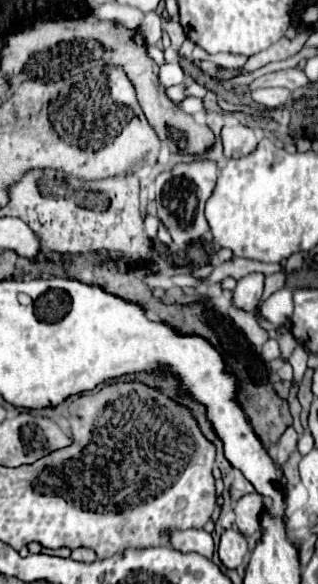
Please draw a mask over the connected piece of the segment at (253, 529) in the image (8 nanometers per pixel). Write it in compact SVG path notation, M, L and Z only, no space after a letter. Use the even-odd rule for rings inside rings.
M247 493L235 503L235 525L243 535L259 535L259 515L263 513L263 495L259 493Z

